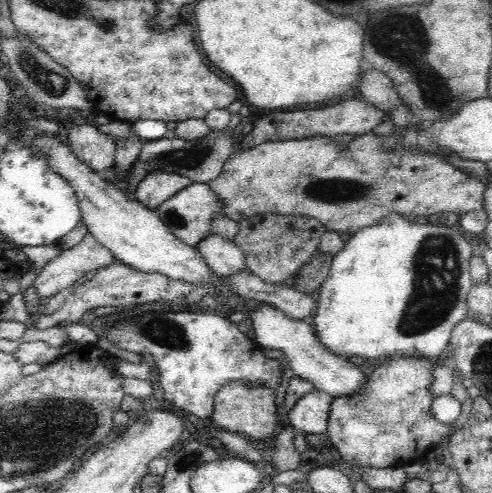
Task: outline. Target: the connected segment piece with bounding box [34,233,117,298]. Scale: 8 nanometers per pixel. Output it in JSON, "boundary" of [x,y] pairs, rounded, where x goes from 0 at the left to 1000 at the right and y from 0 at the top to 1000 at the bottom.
{"boundary":[[[177,473],[167,491],[140,507],[126,507],[118,521],[93,535],[69,572],[73,594],[81,604],[106,602],[146,580],[175,554],[217,544],[236,531],[224,507]]]}

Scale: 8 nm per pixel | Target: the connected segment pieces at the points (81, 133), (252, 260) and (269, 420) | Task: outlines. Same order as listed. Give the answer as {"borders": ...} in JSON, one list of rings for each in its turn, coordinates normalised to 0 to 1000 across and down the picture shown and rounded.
{"borders":[[[[148,254],[138,264],[144,306],[195,351],[232,335],[238,282],[191,254]]],[[[528,434],[498,442],[486,454],[486,475],[474,489],[498,515],[502,550],[535,572],[565,578],[591,564],[644,511],[663,465],[642,442]]],[[[463,773],[435,803],[435,832],[427,850],[435,852],[443,866],[488,880],[496,890],[533,892],[551,884],[563,862],[557,817],[561,799],[563,793],[541,781],[496,785],[488,773]]]]}

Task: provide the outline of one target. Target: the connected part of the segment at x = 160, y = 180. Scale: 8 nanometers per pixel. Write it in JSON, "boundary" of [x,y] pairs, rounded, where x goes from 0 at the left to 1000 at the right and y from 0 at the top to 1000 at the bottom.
{"boundary":[[[358,349],[301,351],[301,357],[283,369],[272,402],[299,424],[317,430],[333,410],[390,371],[388,361]]]}

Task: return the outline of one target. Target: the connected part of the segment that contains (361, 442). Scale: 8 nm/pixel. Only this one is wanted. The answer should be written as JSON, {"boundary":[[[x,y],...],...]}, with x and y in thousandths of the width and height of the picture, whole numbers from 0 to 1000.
{"boundary":[[[805,724],[764,742],[764,751],[746,751],[746,775],[730,797],[679,807],[667,844],[667,868],[661,878],[675,897],[691,925],[715,941],[720,949],[742,953],[746,949],[789,949],[791,945],[829,945],[833,933],[866,921],[878,901],[890,899],[904,905],[904,897],[925,878],[923,862],[890,856],[874,836],[880,799],[872,783],[880,773],[882,730],[870,726]]]}

